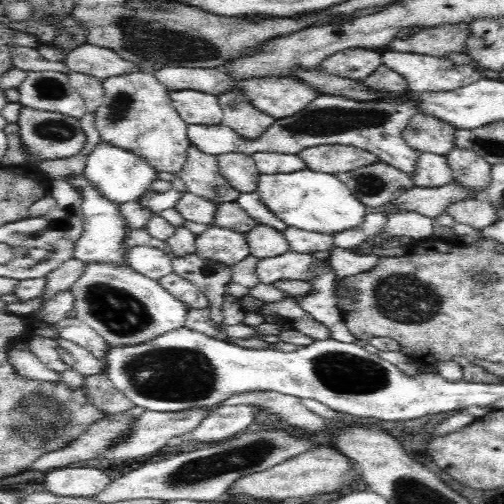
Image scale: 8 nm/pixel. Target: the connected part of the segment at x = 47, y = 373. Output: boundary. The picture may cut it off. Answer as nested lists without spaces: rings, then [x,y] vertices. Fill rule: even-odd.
[[[25,339],[9,347],[8,361],[24,378],[37,382],[42,380],[58,382],[61,380],[59,372],[50,370],[34,353],[30,353],[29,345]]]

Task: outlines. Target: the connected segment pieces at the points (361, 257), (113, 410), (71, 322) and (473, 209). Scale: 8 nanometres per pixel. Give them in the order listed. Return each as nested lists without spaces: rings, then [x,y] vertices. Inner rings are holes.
[[[336,247],[329,248],[329,264],[335,271],[336,279],[348,278],[360,272],[368,272],[378,265],[378,255],[354,253],[352,249]]]
[[[106,372],[86,376],[81,387],[85,389],[90,403],[106,414],[116,415],[120,412],[126,412],[130,408],[136,408],[130,399],[115,388]]]
[[[66,318],[62,319],[56,326],[60,338],[70,340],[82,348],[86,348],[100,362],[106,365],[106,354],[109,352],[109,345],[102,336],[98,335],[90,326],[80,319]]]
[[[485,197],[466,199],[447,208],[456,222],[484,230],[497,221],[496,207]]]

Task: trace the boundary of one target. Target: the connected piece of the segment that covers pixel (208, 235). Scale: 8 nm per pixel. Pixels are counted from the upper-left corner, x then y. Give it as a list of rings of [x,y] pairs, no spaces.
[[[212,224],[196,238],[196,253],[200,257],[234,266],[250,254],[244,233]]]

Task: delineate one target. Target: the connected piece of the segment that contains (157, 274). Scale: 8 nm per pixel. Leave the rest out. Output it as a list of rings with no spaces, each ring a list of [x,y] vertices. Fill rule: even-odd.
[[[132,246],[124,255],[134,272],[154,281],[173,272],[172,259],[160,247]]]

